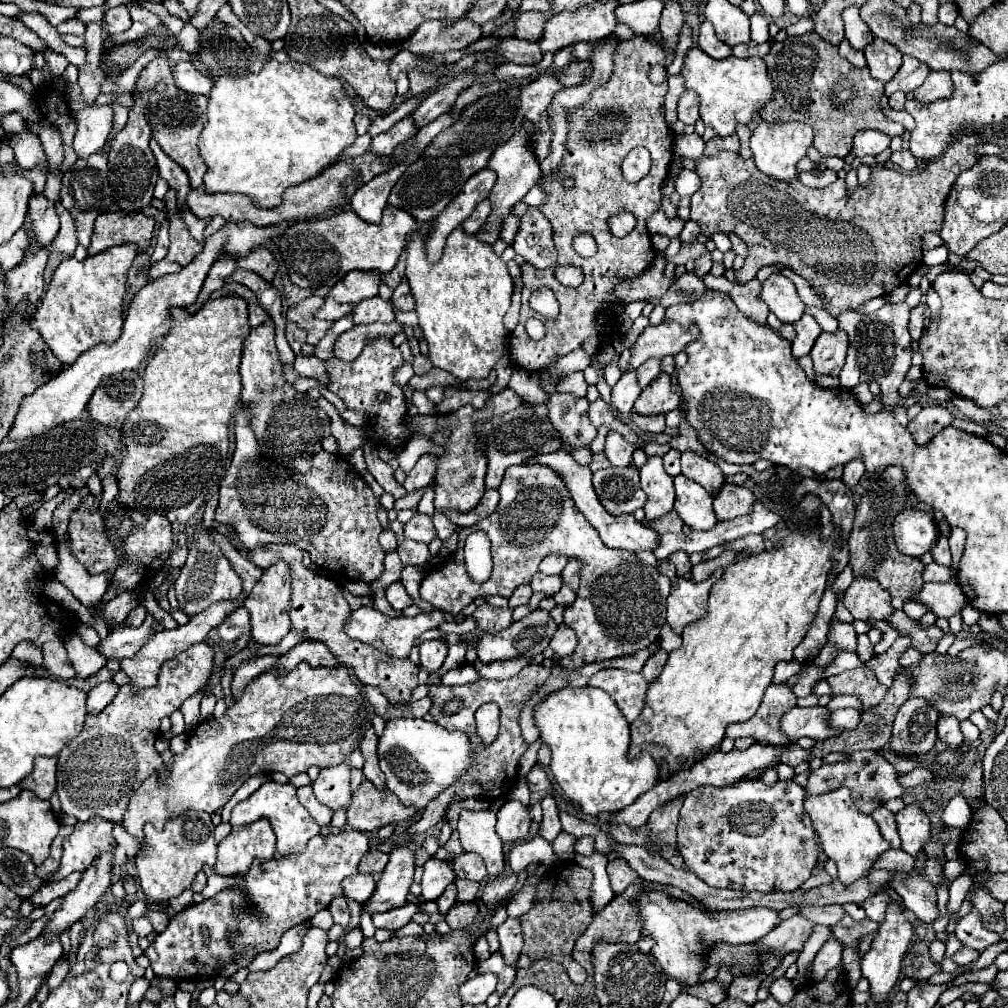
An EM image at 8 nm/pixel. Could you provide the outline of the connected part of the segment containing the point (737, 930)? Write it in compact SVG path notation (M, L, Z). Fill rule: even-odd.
M661 891L643 893L639 901L639 911L643 917L641 933L647 933L657 941L653 947L655 959L661 963L661 967L671 979L679 981L681 987L695 987L705 981L701 973L709 967L705 955L711 951L711 945L753 943L765 937L779 923L779 913L773 909L755 907L755 909L741 909L741 911L709 913L705 909L693 907L683 899L675 899Z

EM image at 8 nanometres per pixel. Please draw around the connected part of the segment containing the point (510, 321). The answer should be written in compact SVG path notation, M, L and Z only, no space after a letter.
M519 271L519 279L513 279L515 281L515 293L513 293L513 303L505 315L505 327L509 331L513 331L517 327L517 321L519 321L519 309L521 309L521 271Z

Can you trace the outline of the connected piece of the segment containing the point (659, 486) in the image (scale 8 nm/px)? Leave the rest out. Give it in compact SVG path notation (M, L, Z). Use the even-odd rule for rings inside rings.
M649 457L641 467L641 489L647 493L645 517L647 521L661 519L673 511L675 489L671 485L671 475L665 473L661 457Z

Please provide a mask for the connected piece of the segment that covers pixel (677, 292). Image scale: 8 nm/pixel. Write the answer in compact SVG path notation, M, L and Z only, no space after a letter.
M687 271L681 277L677 277L675 283L667 289L667 293L661 299L655 299L655 303L669 307L669 305L675 305L675 303L695 301L695 299L699 299L701 293L705 293L703 281L693 271Z

